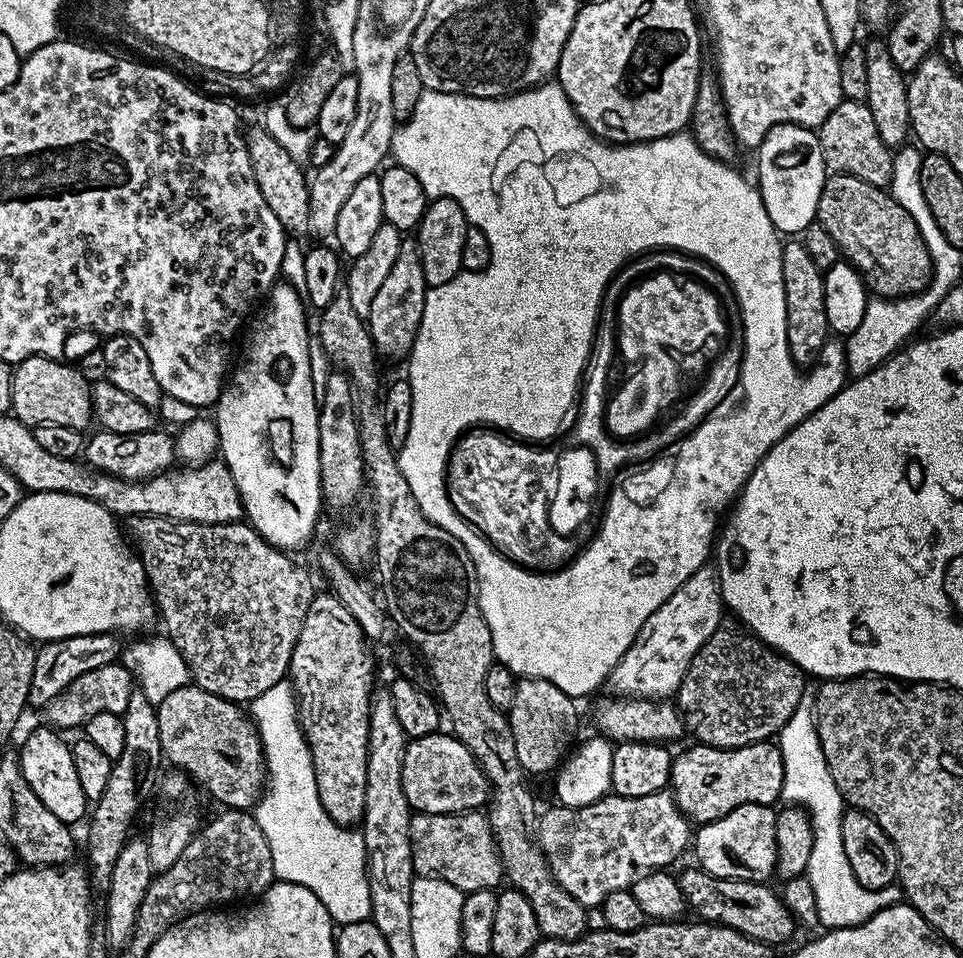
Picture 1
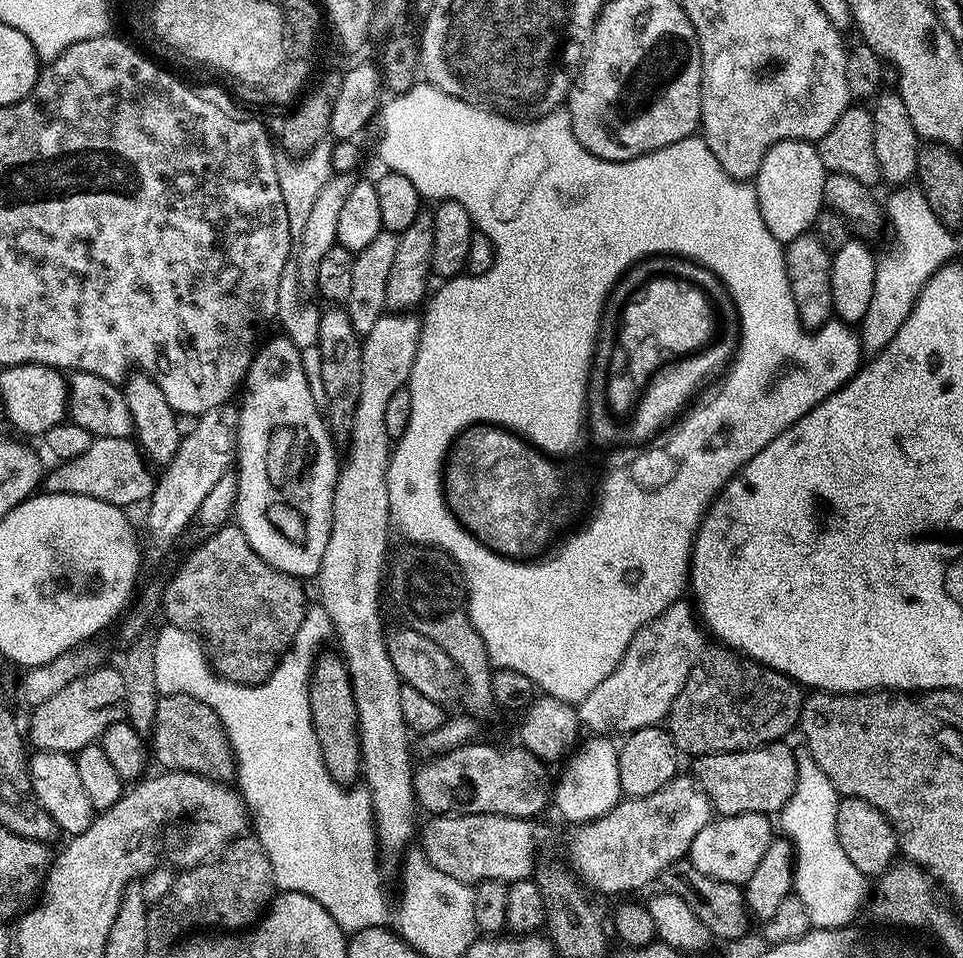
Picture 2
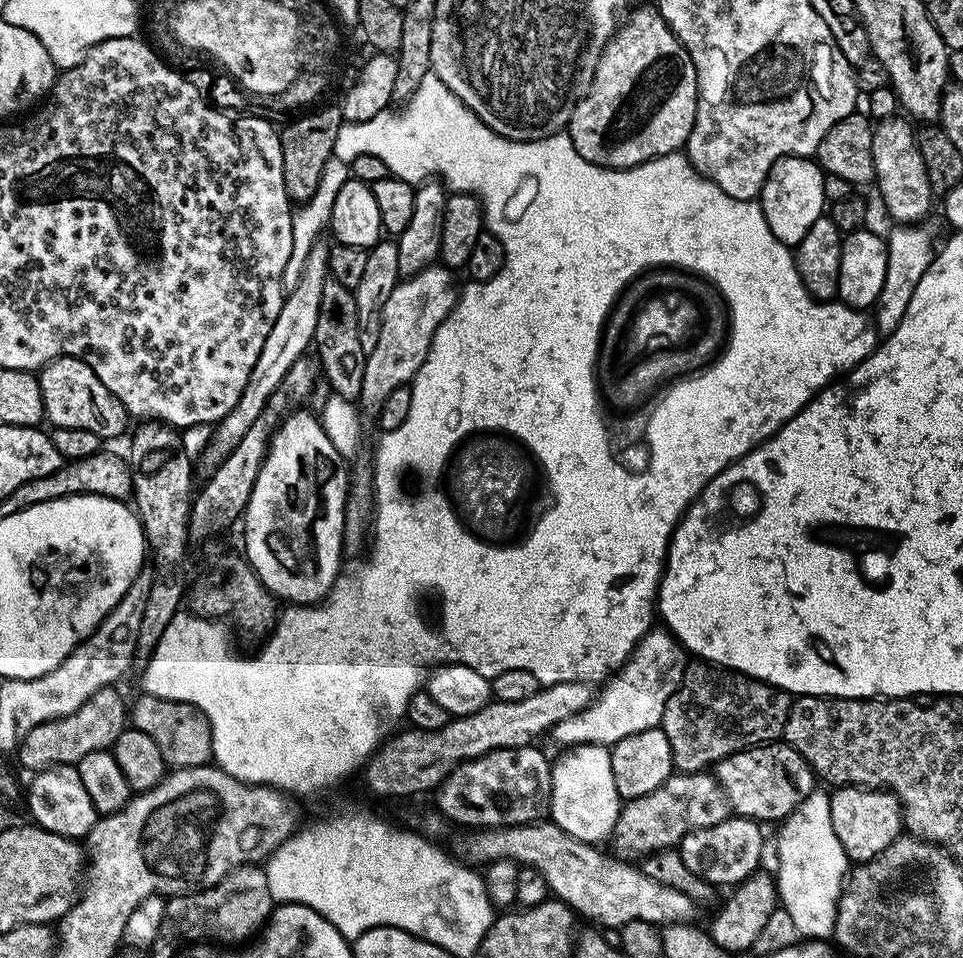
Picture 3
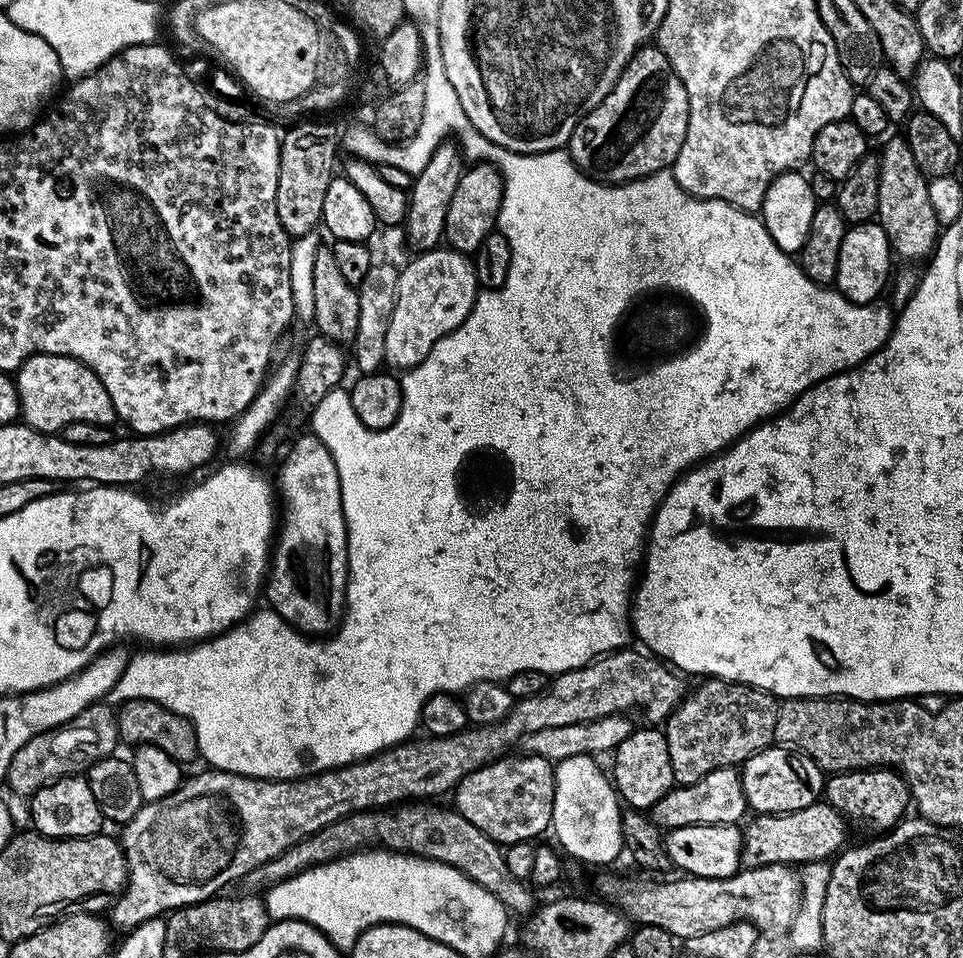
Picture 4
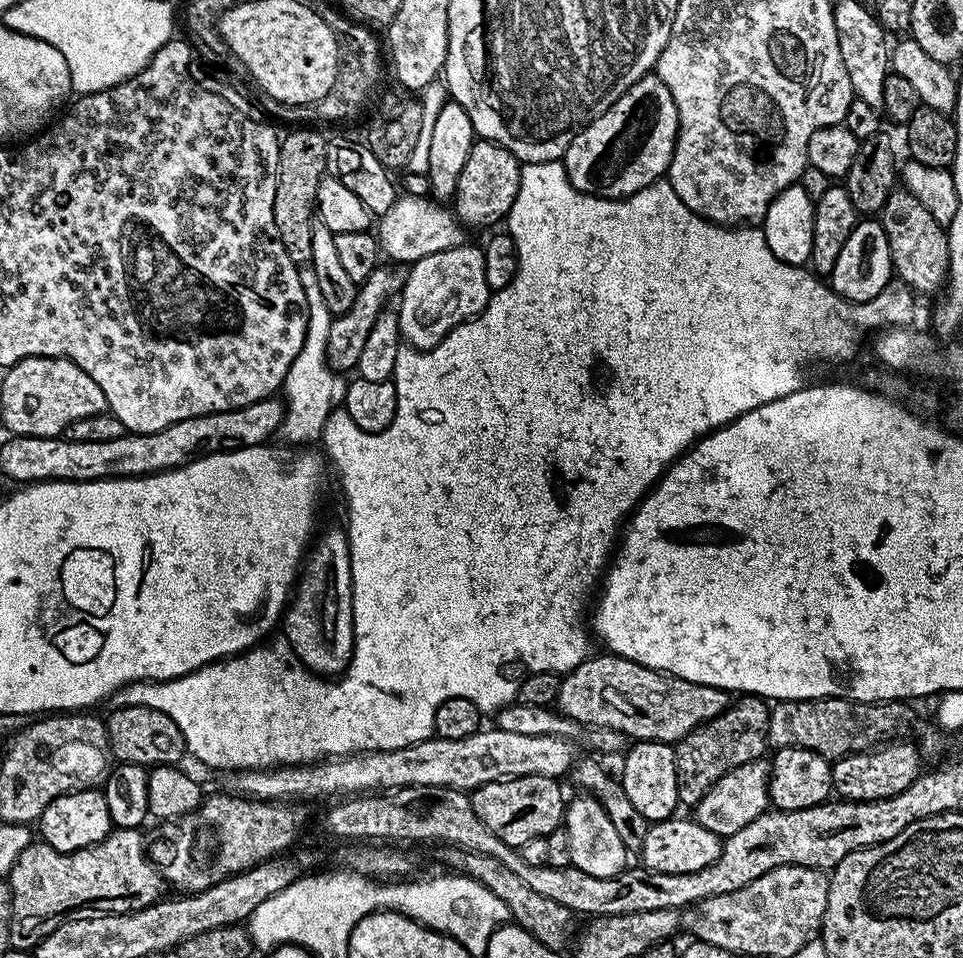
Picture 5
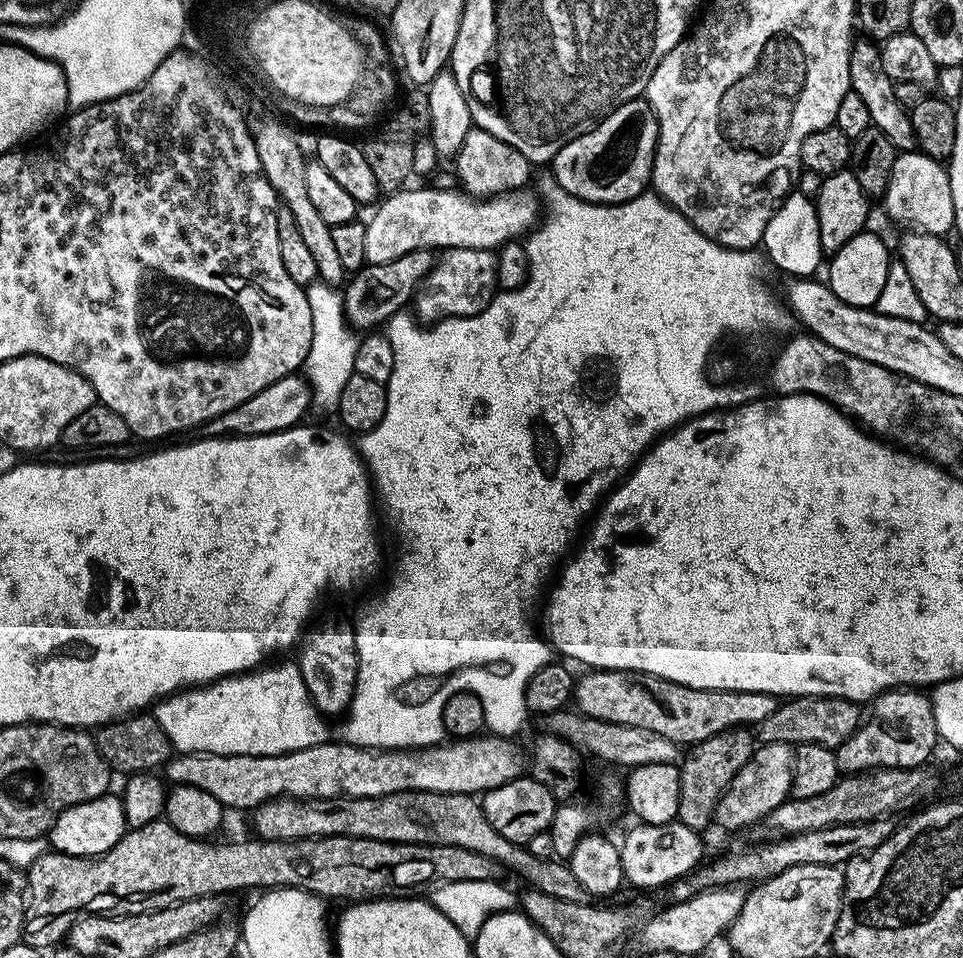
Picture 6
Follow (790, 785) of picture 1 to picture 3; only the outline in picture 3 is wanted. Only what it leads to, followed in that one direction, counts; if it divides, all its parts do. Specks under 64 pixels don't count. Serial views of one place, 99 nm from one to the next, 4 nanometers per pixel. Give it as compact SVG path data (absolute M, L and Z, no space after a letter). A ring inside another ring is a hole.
M813 790L779 825L780 841L776 844L776 895L804 938L828 938L835 933L836 903L850 871L846 850L842 850L842 842L838 842L830 822L830 795L820 791Z

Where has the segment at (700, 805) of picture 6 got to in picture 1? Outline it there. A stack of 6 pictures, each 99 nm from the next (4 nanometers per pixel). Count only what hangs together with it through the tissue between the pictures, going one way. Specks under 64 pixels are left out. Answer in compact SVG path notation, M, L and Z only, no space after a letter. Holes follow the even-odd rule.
M722 626L714 634L710 634L702 650L694 654L678 689L678 708L687 731L693 732L699 743L709 744L711 748L741 748L747 744L771 741L784 729L786 722L790 722L794 710L806 696L806 673L794 661L776 649L769 648L751 632L736 628Z

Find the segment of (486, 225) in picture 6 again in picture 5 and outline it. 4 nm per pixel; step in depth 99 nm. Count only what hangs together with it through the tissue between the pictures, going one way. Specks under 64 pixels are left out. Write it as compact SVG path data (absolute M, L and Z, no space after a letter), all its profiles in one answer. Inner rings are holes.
M401 195L386 210L386 214L379 217L378 239L383 255L389 261L399 262L411 266L415 260L426 258L426 254L438 254L438 250L450 250L465 243L466 229L451 211L448 212L443 203L437 202L428 196Z

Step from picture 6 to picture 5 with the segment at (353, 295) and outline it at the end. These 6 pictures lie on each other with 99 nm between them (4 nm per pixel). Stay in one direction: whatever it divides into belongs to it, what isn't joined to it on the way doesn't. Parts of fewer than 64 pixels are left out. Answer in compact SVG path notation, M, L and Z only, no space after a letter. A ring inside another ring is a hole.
M384 262L380 267L366 278L366 282L358 285L354 306L346 310L346 314L333 316L330 322L330 334L326 336L325 358L332 371L337 374L352 372L355 369L358 358L362 358L362 345L370 330L374 330L374 322L378 320L378 314L382 314L389 307L388 299L399 297L408 277L408 268L399 262Z

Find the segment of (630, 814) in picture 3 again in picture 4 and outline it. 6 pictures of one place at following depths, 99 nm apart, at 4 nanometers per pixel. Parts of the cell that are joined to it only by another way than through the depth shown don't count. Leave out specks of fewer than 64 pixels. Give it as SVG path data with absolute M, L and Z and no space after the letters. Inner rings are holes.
M736 768L710 770L698 782L674 786L650 809L653 824L664 830L682 826L710 826L711 824L739 825L749 811L748 796L744 793L744 782Z

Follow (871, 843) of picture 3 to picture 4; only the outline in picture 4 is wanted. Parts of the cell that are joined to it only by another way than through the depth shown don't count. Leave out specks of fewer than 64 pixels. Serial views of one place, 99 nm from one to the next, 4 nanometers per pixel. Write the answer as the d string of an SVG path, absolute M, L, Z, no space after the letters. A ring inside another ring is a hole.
M869 768L854 772L838 772L827 777L824 786L824 796L827 803L833 804L844 816L845 820L853 825L865 824L868 828L877 828L877 833L883 834L896 827L901 820L905 819L907 808L910 808L910 793L908 783L899 772L891 768Z

